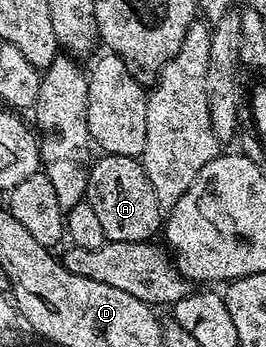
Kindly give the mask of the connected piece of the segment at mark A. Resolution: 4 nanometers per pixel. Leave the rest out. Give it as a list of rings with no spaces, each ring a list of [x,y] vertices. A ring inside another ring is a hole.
[[[104,153],[97,161],[95,158],[88,171],[86,199],[94,207],[107,240],[152,241],[155,233],[161,232],[162,206],[150,187],[143,160],[113,153]]]

